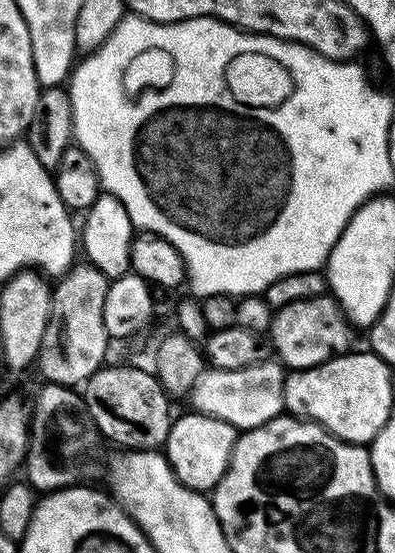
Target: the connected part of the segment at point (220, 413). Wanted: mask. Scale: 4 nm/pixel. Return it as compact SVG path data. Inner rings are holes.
M274 359L258 361L252 367L244 367L243 369L216 369L210 367L200 375L194 388L189 393L188 401L194 404L191 405L193 412L203 413L216 419L224 419L224 423L228 423L233 429L239 431L255 429L283 412L282 396L284 395L286 375L287 370Z

